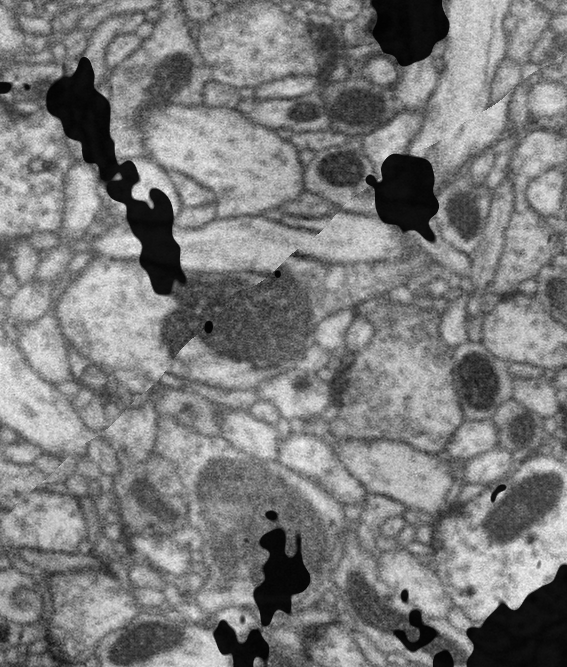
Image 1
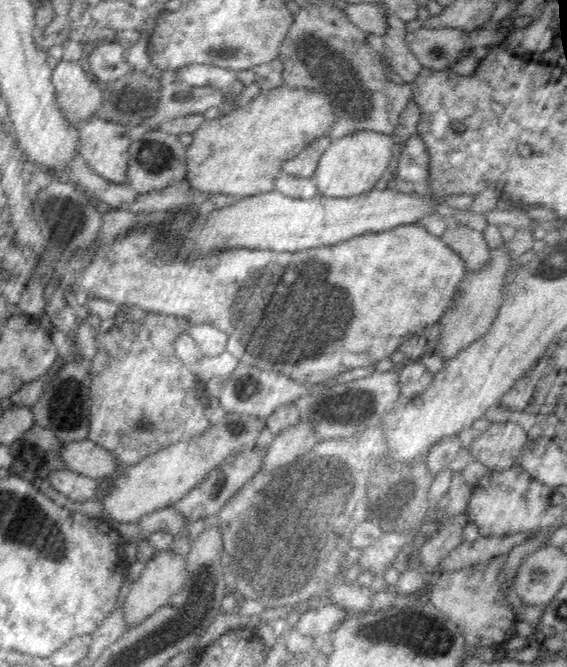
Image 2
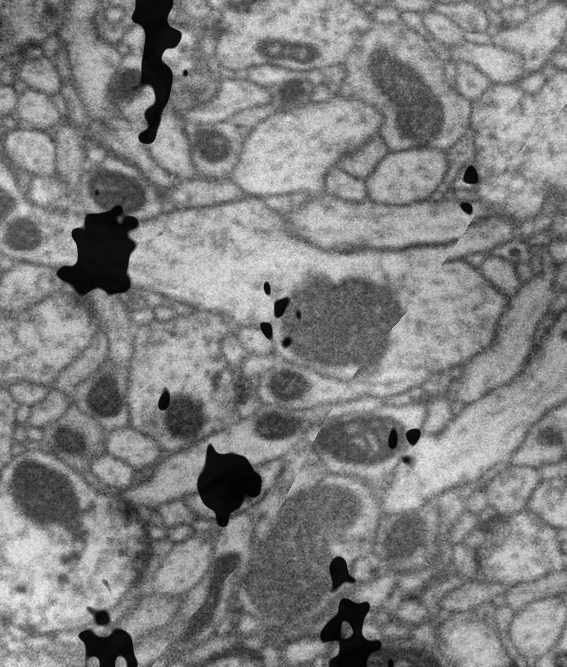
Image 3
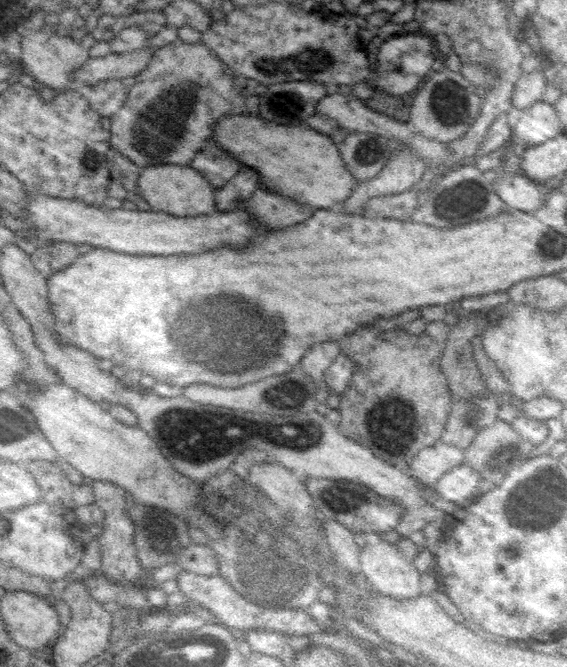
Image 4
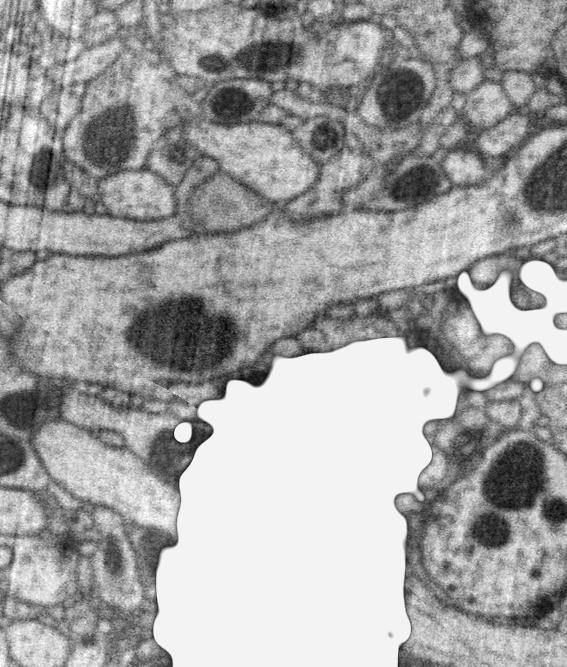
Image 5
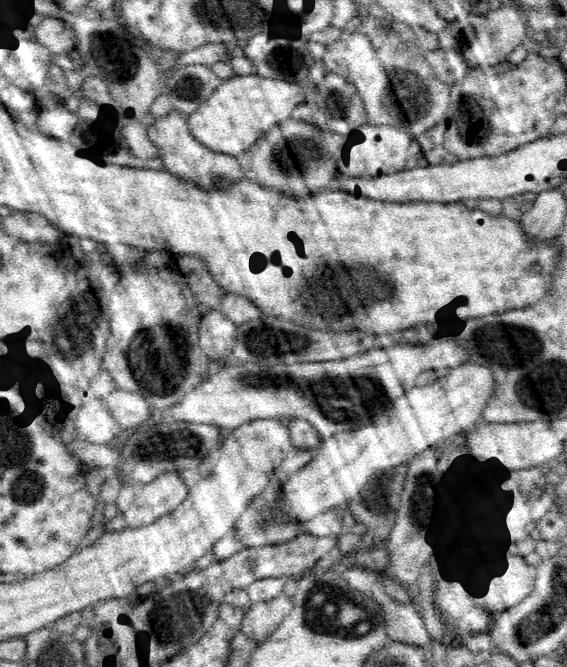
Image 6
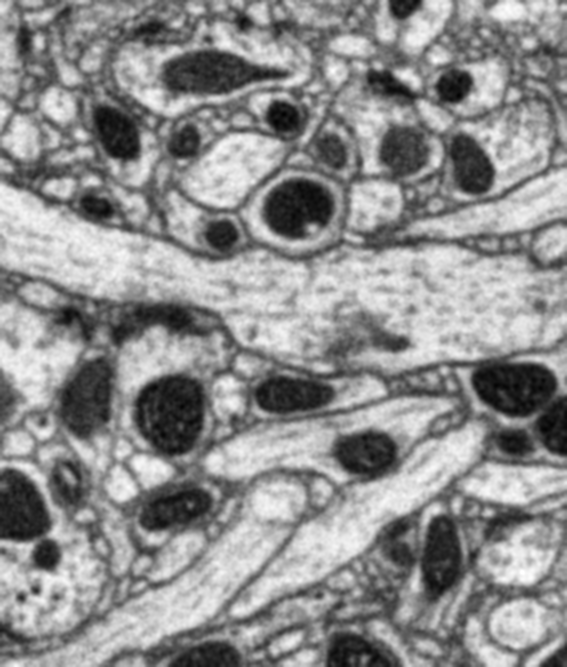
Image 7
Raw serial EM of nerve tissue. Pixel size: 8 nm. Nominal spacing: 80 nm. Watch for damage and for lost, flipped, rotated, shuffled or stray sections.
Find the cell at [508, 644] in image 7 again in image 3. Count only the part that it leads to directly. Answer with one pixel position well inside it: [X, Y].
[535, 629]

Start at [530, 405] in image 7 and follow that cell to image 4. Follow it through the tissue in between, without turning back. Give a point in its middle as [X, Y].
[3, 418]

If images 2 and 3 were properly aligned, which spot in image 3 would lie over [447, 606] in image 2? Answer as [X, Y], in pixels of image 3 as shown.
[452, 642]

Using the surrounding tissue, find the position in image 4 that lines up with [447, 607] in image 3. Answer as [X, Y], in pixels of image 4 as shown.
[111, 597]

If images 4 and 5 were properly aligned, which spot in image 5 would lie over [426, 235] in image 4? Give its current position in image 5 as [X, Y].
[381, 220]

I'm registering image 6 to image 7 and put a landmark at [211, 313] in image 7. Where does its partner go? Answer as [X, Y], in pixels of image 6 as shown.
[203, 256]

